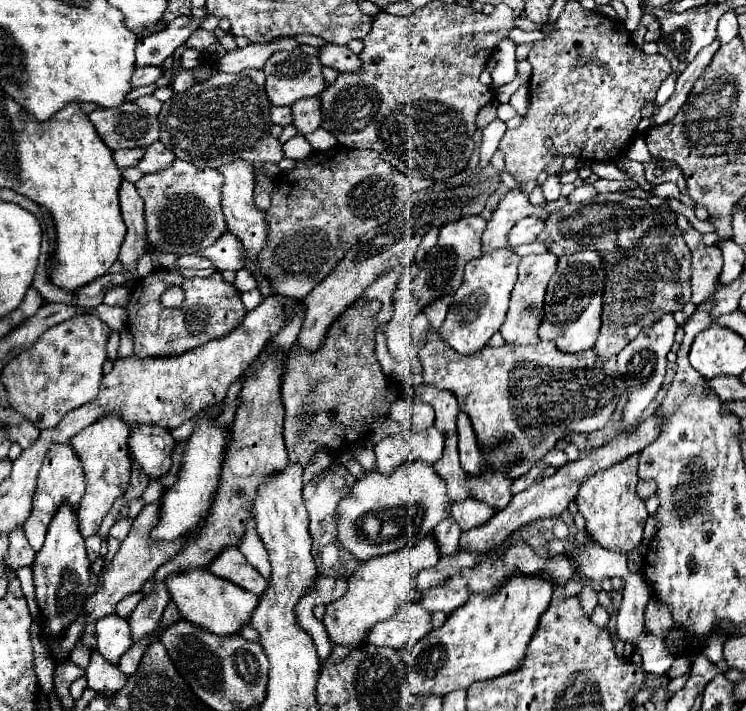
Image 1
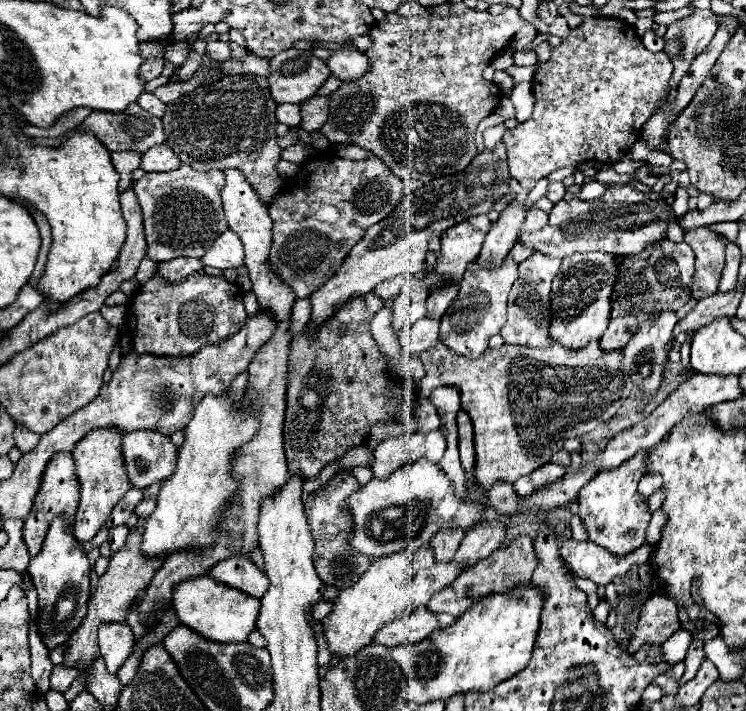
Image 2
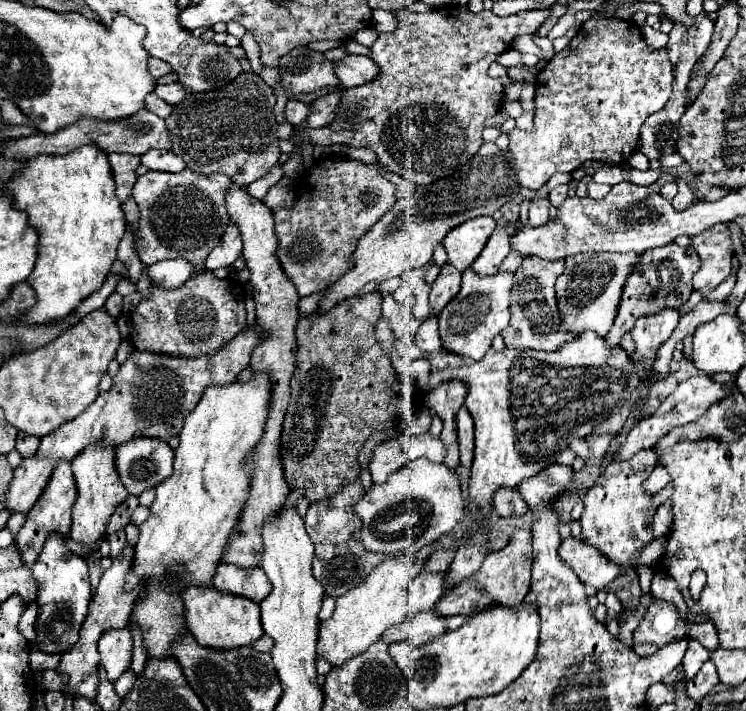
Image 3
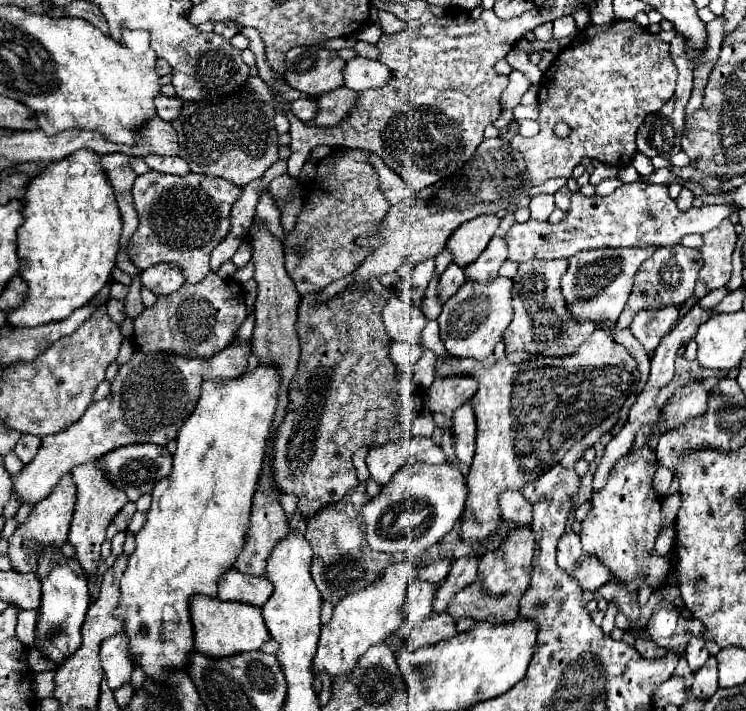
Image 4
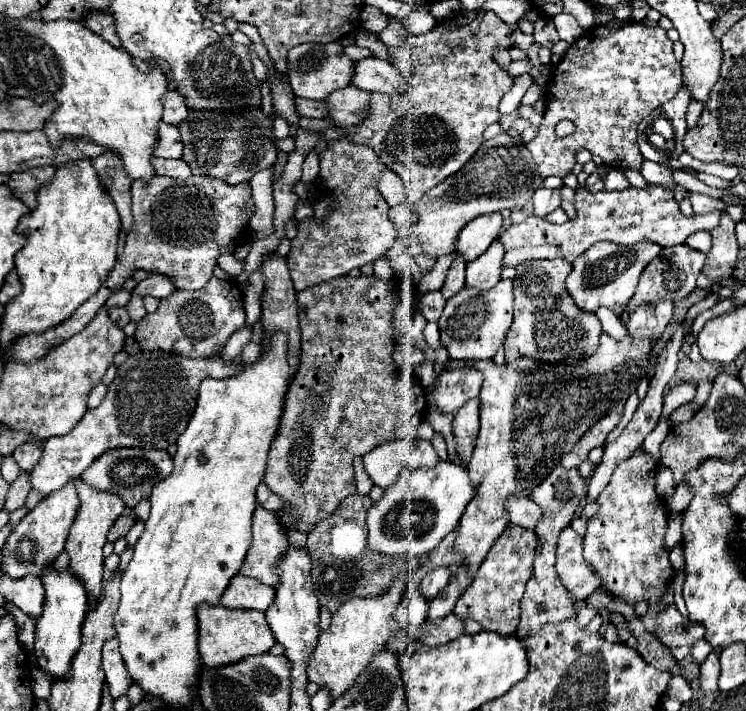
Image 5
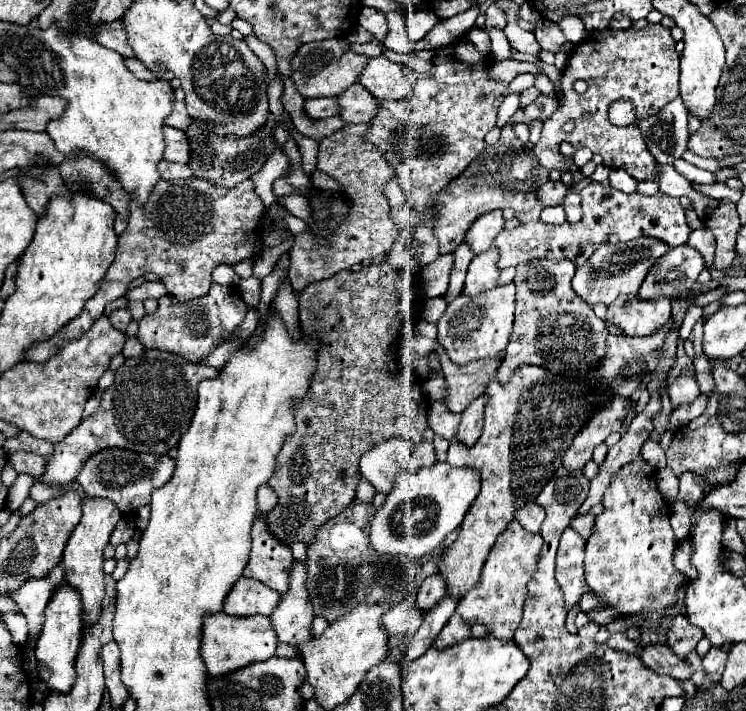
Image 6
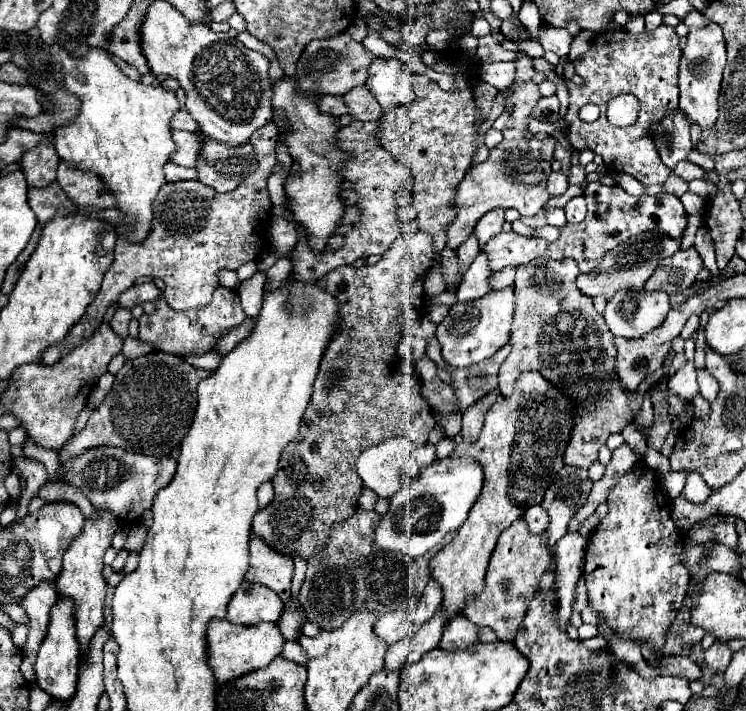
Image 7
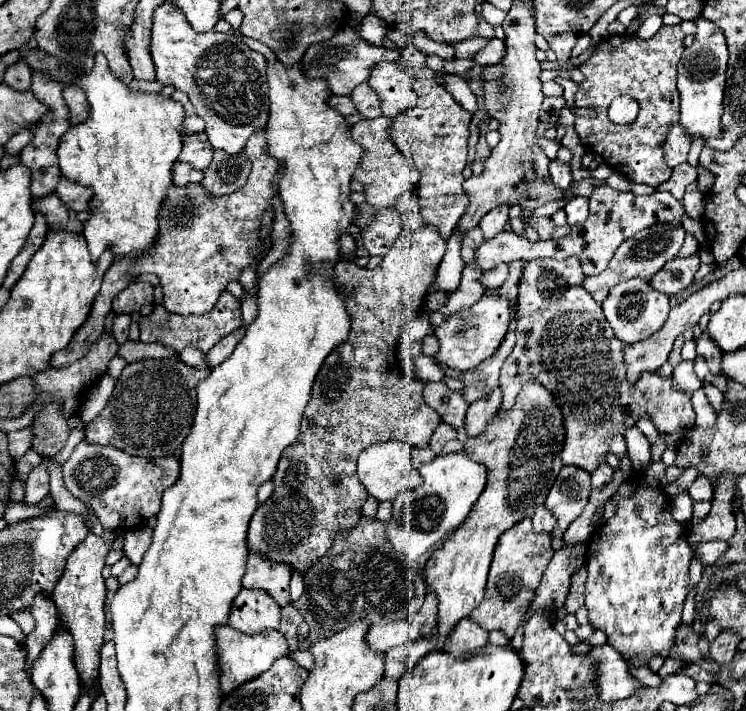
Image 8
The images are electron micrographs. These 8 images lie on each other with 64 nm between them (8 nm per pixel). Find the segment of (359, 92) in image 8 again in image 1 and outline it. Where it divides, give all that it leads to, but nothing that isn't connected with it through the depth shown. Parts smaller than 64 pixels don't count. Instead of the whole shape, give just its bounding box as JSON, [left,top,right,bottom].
[292,98,322,134]

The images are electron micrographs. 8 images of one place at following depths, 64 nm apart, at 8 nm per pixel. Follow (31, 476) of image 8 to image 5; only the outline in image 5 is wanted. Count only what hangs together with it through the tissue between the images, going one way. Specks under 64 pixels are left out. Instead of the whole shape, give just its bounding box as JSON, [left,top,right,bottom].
[12,442,42,470]

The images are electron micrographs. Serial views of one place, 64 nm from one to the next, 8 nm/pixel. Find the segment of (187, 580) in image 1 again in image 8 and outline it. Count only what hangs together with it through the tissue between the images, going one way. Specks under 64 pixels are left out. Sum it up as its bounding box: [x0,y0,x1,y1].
[214,626,288,694]

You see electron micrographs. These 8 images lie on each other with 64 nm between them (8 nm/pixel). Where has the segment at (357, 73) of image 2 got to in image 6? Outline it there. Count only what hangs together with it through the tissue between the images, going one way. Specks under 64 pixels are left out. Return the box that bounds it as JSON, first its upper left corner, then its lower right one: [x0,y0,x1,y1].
[360,56,412,100]

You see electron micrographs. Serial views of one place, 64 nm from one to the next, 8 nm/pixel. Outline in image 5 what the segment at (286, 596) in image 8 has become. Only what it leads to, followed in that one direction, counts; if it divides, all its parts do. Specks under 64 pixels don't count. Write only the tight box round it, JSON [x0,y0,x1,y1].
[240,506,288,586]

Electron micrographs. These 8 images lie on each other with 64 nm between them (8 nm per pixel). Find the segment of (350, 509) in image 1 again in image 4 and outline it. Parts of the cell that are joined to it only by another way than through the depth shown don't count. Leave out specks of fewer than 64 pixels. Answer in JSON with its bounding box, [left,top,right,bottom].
[360,462,468,554]

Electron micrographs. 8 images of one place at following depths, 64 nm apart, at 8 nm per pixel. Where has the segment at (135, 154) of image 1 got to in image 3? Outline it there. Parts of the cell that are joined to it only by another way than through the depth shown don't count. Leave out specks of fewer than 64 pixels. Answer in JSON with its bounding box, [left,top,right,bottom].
[108,154,140,202]

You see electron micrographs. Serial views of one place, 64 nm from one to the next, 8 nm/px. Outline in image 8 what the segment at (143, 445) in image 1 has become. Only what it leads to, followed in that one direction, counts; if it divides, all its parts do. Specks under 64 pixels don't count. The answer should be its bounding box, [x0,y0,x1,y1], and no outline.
[64,442,180,530]

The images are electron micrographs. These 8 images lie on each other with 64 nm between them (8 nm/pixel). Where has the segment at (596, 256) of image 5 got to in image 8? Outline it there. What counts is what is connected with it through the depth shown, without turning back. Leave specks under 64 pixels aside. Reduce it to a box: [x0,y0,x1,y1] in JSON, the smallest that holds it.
[582,224,684,292]

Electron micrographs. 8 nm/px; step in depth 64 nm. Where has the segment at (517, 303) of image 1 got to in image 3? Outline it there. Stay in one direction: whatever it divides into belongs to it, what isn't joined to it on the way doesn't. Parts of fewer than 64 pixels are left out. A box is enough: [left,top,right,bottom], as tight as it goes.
[502,258,574,350]

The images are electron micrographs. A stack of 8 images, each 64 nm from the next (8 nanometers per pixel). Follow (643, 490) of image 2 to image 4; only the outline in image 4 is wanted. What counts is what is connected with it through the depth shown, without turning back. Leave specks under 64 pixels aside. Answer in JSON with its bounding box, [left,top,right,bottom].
[652,466,674,496]

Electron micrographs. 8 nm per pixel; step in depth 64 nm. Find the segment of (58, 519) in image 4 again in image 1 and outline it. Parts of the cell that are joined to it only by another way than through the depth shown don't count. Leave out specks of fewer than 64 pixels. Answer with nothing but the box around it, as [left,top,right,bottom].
[24,444,84,552]

